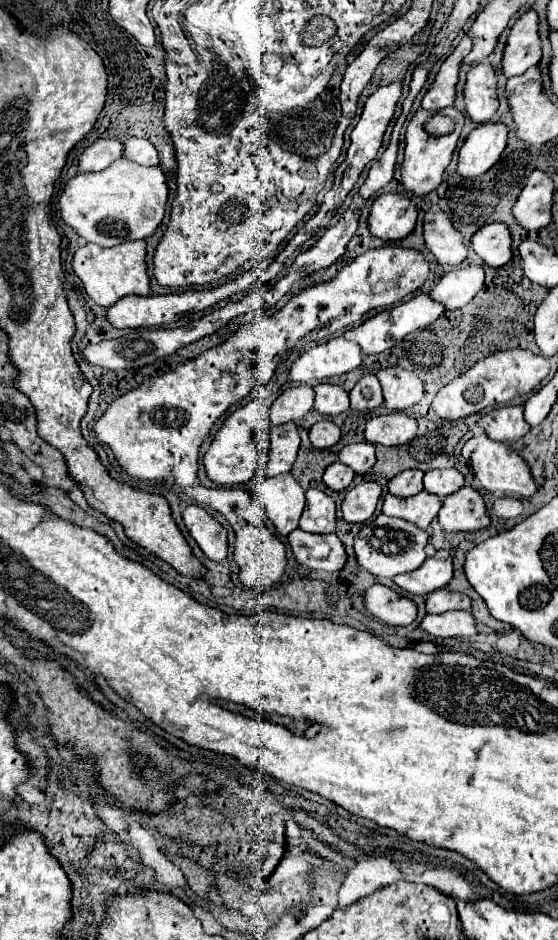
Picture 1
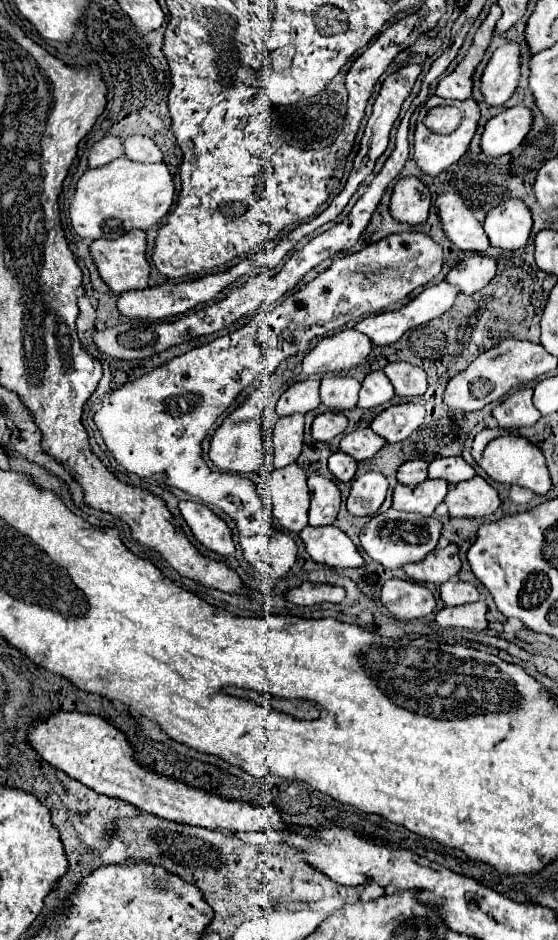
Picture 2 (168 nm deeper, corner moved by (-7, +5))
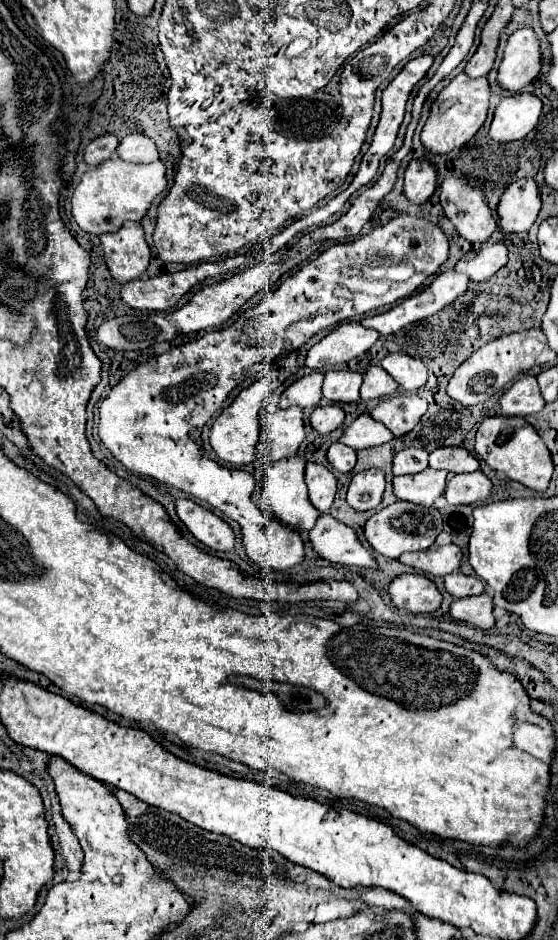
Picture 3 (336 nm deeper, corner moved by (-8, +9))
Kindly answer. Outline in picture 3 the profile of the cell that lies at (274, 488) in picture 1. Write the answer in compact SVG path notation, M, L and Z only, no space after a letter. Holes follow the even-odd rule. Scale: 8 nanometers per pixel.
M289 456L279 462L271 462L265 466L263 476L263 494L273 508L277 520L295 528L295 530L311 530L321 516L321 512L309 504L307 486L305 486L305 460L299 456Z

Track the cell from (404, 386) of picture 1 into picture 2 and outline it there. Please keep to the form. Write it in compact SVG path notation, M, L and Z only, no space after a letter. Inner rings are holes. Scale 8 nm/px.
M390 362L384 368L394 390L402 398L418 398L426 392L426 372L408 362Z

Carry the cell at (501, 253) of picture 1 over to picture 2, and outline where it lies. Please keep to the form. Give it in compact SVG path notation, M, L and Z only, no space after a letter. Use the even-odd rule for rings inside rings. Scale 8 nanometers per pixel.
M506 200L486 214L484 230L492 246L502 250L518 250L526 246L532 230L530 208L522 200Z

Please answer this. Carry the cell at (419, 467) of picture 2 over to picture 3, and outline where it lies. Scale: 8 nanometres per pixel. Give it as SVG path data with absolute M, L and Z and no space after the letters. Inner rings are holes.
M405 448L397 452L393 458L393 474L401 476L401 474L417 474L425 470L427 456L429 454L425 450L417 450L417 448Z

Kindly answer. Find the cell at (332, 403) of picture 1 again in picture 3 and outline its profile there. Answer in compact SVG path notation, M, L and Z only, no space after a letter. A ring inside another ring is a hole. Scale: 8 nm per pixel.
M351 370L325 372L323 396L331 402L357 402L363 376Z

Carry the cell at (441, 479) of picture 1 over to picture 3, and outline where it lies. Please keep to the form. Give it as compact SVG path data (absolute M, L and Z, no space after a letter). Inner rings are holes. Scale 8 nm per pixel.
M453 446L453 448L437 448L435 452L431 452L429 466L453 474L465 474L465 472L479 470L479 460L463 446Z

